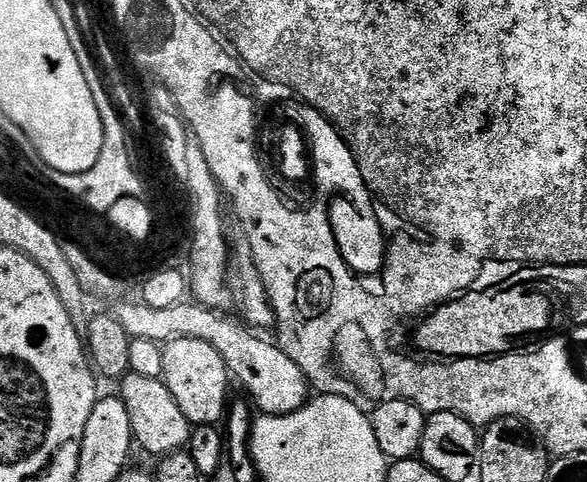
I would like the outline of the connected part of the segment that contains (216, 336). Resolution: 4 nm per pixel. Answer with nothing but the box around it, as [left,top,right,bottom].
[116,298,312,416]

